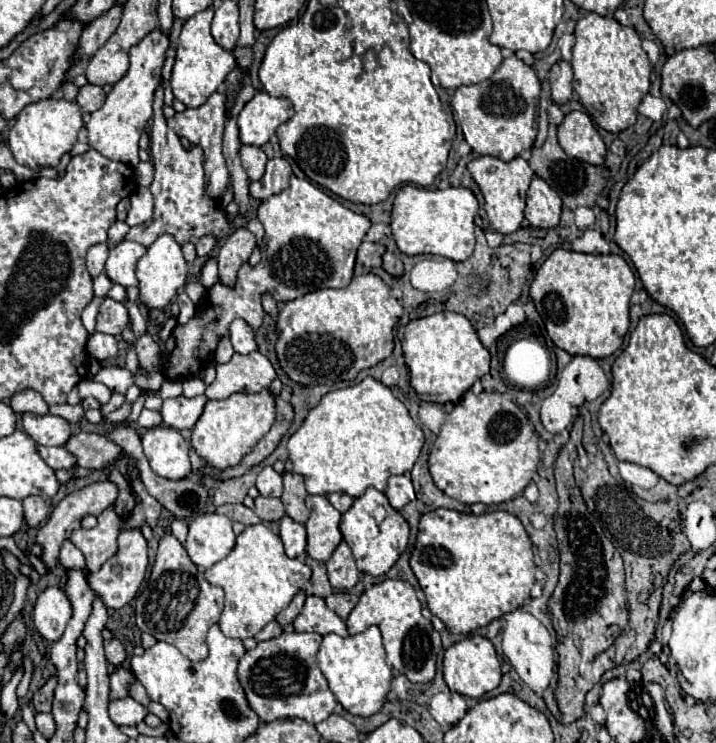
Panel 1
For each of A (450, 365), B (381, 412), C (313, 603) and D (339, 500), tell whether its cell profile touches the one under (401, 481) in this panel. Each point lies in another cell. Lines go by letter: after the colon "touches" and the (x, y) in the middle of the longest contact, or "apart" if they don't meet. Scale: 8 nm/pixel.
A: apart
B: touches (394, 475)
C: apart
D: apart

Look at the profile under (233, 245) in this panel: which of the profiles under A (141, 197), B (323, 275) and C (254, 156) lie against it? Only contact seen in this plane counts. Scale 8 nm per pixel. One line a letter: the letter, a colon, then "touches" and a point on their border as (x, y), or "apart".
A: apart
B: touches (235, 280)
C: apart

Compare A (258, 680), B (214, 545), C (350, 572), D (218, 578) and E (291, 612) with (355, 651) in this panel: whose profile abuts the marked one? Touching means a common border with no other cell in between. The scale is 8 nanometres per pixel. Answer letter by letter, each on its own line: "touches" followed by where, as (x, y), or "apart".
A: touches (324, 675)
B: apart
C: apart
D: apart
E: apart

